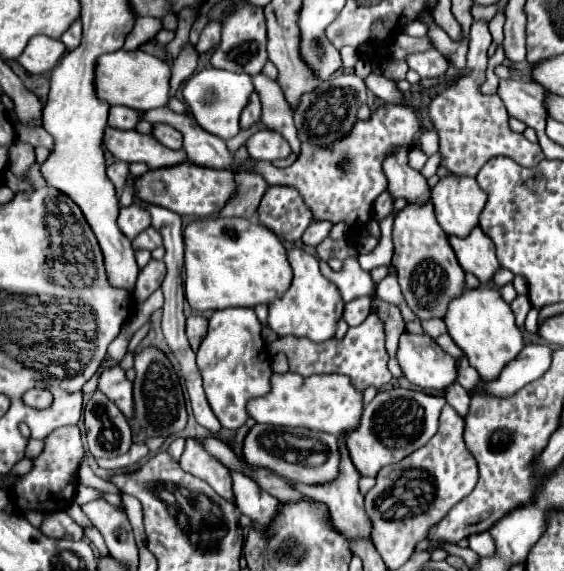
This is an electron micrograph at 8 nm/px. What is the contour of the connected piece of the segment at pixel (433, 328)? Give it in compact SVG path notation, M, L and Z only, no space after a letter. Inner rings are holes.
M438 318L422 320L422 328L424 328L424 332L426 332L428 336L432 336L432 338L436 338L436 336L440 336L440 334L446 332L446 324L442 324L442 320L438 320Z

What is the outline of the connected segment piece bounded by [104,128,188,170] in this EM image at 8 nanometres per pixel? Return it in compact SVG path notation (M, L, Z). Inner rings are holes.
M106 128L104 132L106 148L122 162L144 162L150 170L170 168L188 160L184 148L172 150L154 140L150 134L140 134L136 130L114 130Z

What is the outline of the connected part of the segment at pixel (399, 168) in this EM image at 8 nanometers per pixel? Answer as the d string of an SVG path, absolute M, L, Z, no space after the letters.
M394 148L382 162L382 170L388 178L388 190L394 198L406 198L408 202L426 202L430 188L426 178L408 166L408 150Z

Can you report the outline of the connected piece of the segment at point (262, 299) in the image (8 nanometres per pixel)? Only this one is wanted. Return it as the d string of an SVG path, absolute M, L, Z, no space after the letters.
M210 216L186 224L184 258L186 300L198 312L268 304L282 296L292 280L292 268L280 238L266 226L252 224L238 216Z

